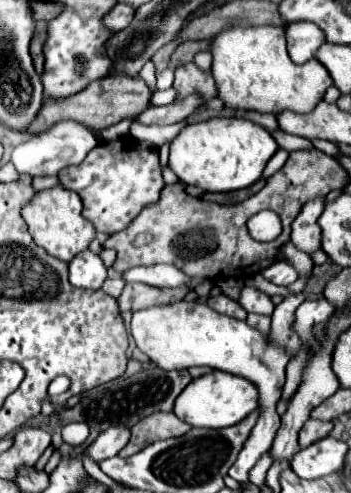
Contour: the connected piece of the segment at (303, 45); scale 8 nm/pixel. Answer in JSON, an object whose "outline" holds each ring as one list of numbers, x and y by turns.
{"outline":[[291,22,285,28,287,52,295,64,303,64,315,56,315,52,327,42,323,30,311,22]]}

